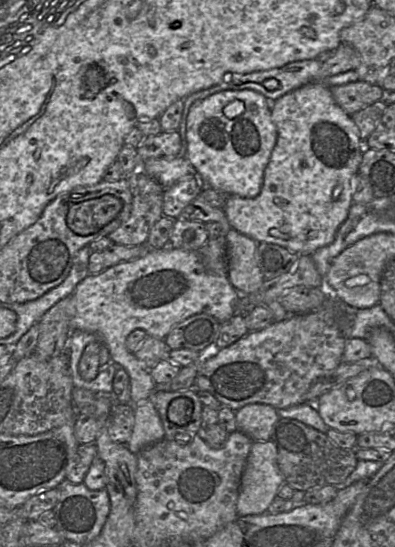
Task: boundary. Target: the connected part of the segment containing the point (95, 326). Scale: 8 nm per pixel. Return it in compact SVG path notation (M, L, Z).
M166 247L149 249L142 257L116 264L101 273L89 274L75 288L75 315L71 331L98 335L105 342L114 364L124 368L130 377L131 403L135 405L135 424L127 443L135 455L143 448L165 438L160 416L149 400L156 384L146 363L127 349L129 334L143 329L147 335L165 340L171 328L190 316L205 313L226 322L235 314L241 294L227 276L209 272L197 251Z

